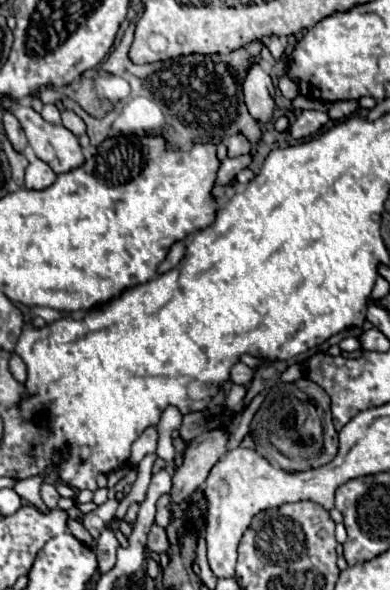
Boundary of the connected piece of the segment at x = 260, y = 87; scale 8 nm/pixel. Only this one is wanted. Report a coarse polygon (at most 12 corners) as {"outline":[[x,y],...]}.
{"outline":[[252,65],[244,81],[244,101],[262,125],[276,109],[272,79]]}

